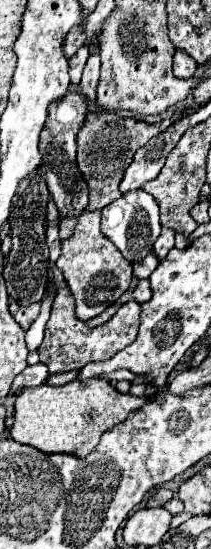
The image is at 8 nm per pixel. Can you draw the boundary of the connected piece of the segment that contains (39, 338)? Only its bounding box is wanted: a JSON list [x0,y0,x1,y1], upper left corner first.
[25,295,53,351]

